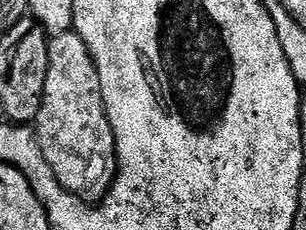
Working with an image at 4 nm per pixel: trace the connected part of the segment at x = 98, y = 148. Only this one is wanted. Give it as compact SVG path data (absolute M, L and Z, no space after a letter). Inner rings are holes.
M75 31L57 33L48 42L48 70L42 107L34 122L40 156L46 159L56 182L82 203L99 203L116 177L116 144L104 110L102 87L94 59Z

